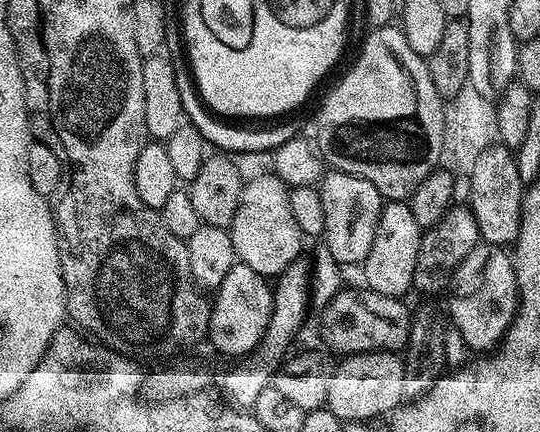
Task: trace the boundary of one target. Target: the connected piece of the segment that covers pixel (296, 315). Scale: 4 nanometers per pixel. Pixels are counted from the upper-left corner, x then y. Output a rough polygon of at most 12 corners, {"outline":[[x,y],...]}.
{"outline":[[301,260],[276,275],[259,344],[221,378],[226,406],[252,411],[311,309]]}

